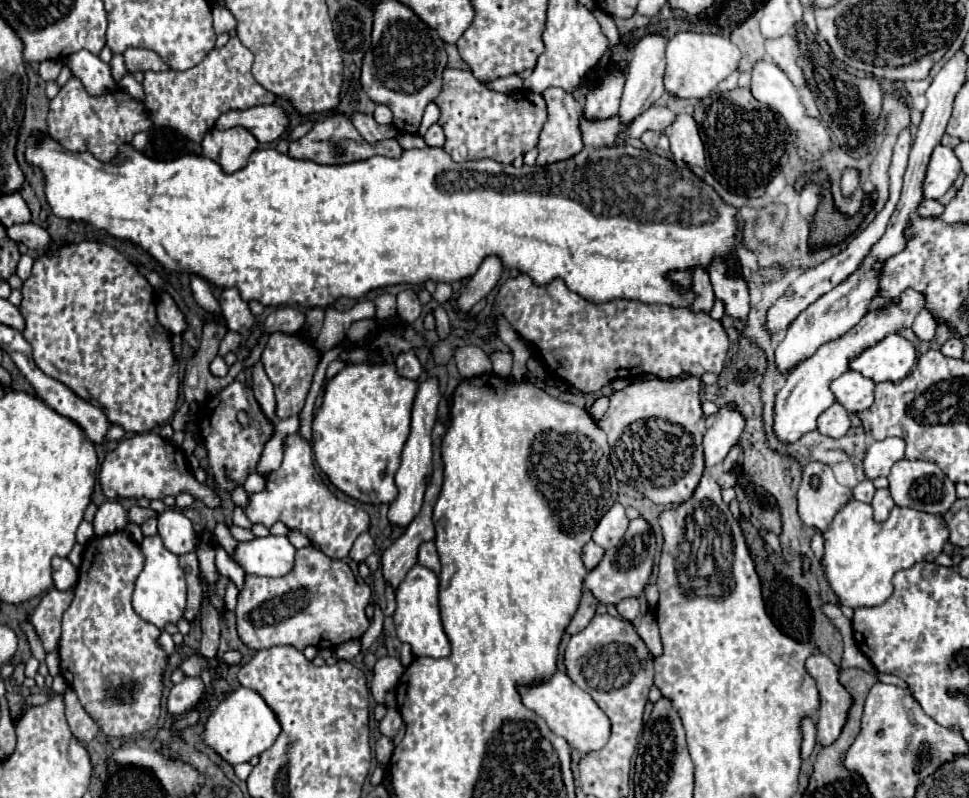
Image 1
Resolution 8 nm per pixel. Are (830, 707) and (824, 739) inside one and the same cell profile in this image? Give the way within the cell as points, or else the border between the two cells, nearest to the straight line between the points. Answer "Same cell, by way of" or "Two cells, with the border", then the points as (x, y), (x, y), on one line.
Same cell, by way of (825, 723)

